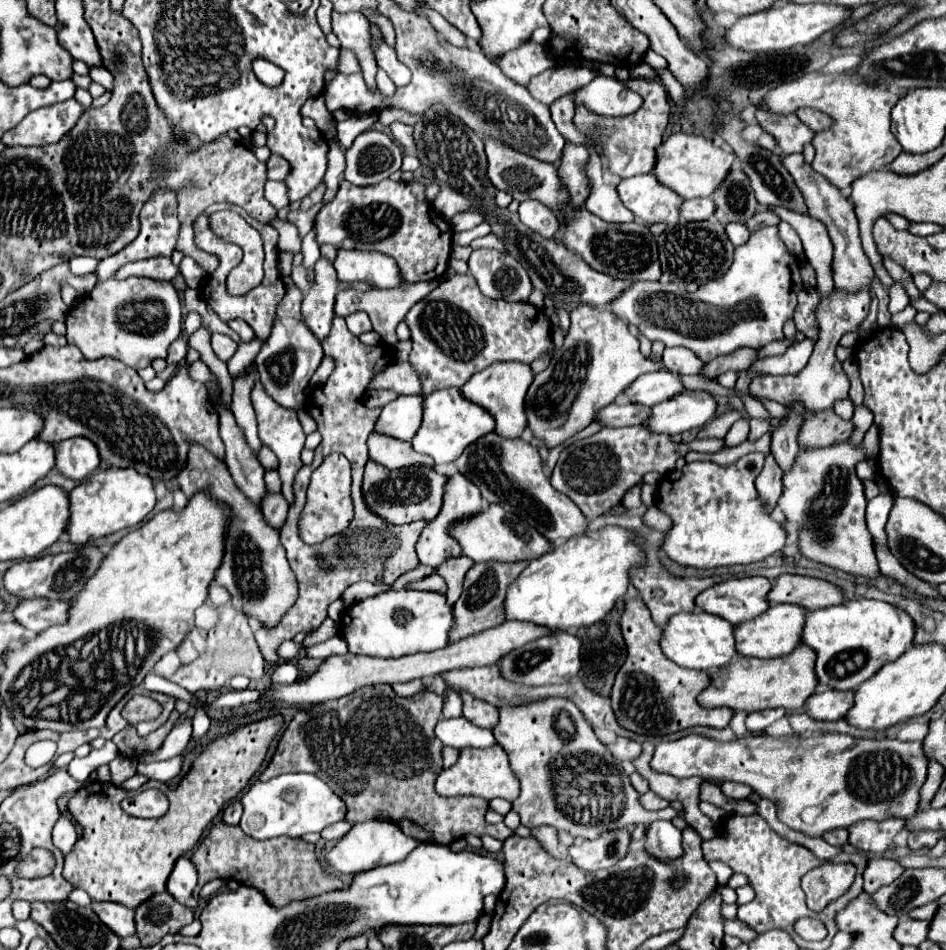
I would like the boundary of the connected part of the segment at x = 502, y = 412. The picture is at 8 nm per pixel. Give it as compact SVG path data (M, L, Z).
M495 362L491 366L487 366L485 370L477 372L475 376L471 376L471 380L461 388L463 396L467 400L473 400L475 404L483 406L485 410L489 410L493 414L493 418L497 420L497 428L495 432L503 438L519 438L521 432L527 426L527 418L525 418L525 394L527 388L533 382L533 372L529 364L515 364L515 362Z

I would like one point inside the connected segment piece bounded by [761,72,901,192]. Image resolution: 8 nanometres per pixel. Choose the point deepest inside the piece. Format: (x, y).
(859, 141)

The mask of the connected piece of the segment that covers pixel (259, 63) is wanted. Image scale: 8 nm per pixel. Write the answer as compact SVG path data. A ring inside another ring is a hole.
M261 58L253 62L253 70L255 70L257 78L259 78L265 86L271 86L271 88L279 86L279 84L283 82L283 78L285 78L285 72L283 72L279 66L275 66L275 64L267 62L267 60L261 60Z

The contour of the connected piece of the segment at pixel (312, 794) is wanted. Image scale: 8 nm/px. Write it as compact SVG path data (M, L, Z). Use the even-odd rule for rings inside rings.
M283 774L271 778L269 782L257 780L249 792L243 794L243 816L241 816L241 830L257 840L289 836L301 838L309 832L321 832L325 826L345 820L347 808L343 800L331 792L321 778L313 774Z

